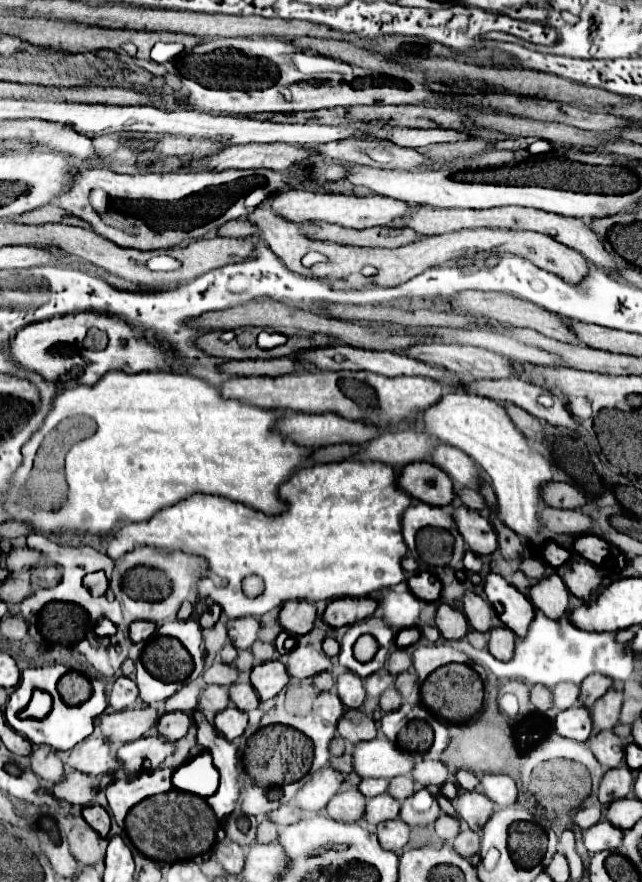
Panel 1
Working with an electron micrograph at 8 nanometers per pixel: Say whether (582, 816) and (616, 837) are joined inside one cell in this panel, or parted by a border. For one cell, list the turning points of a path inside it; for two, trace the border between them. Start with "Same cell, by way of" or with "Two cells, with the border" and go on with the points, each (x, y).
Two cells, with the border (580, 831), (589, 829), (590, 827), (592, 827), (592, 825), (598, 824), (598, 821), (600, 821), (600, 819), (602, 819), (603, 816)

